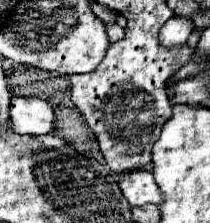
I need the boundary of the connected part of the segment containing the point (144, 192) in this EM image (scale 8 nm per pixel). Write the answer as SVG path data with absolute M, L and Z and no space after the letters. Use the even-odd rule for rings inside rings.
M134 170L130 174L124 174L118 182L120 190L124 192L130 206L142 206L142 204L160 204L162 194L158 184L152 178L152 172L148 170Z

